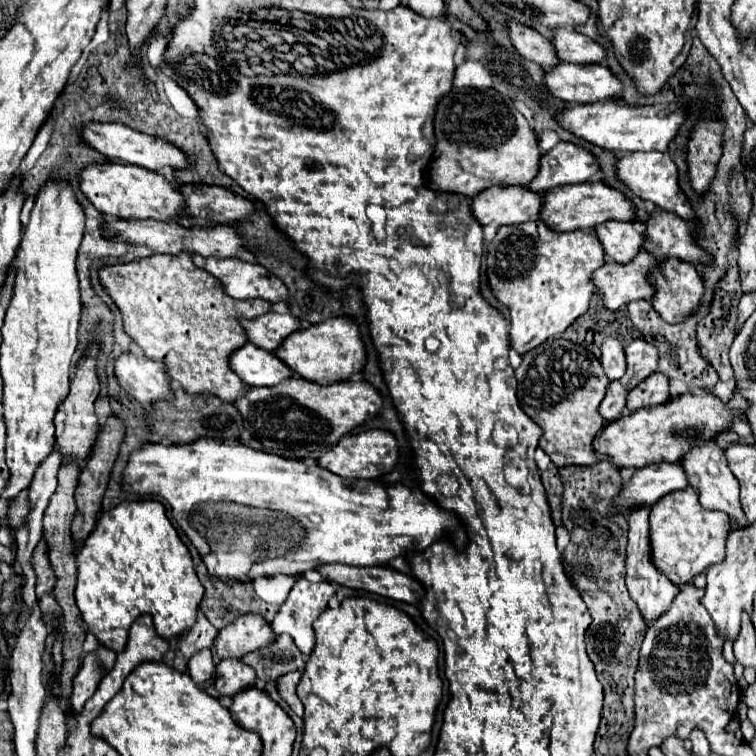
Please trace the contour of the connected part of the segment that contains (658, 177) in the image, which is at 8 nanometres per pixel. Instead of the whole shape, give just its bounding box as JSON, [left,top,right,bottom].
[615,151,693,219]

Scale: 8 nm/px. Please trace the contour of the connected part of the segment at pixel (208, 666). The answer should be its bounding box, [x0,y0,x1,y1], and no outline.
[189,649,215,689]

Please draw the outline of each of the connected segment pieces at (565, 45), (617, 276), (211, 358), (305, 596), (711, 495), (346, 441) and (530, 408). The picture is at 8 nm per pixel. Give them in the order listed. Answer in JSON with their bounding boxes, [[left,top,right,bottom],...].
[[551,29,605,63],[591,251,655,311],[99,253,271,403],[271,579,335,655],[679,441,745,523],[317,429,397,479],[515,337,609,467]]

